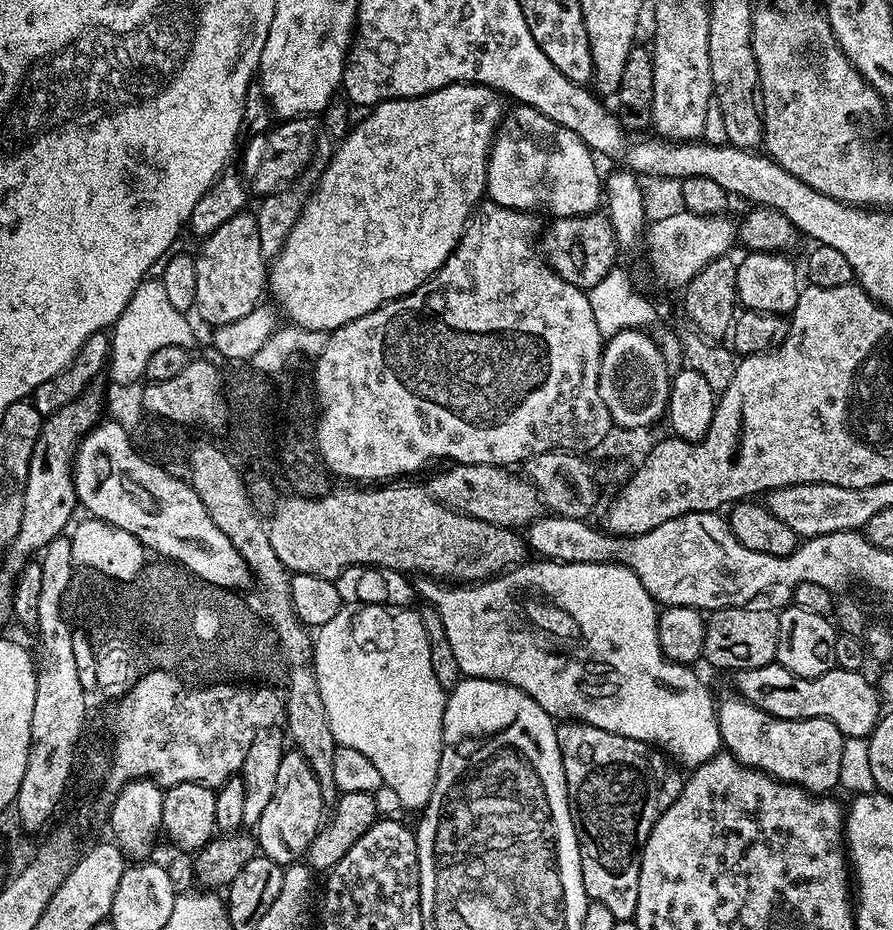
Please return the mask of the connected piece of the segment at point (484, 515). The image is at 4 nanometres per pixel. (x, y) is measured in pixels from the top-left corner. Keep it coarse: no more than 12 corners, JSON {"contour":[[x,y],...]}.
{"contour":[[453,463],[426,491],[500,527],[537,520],[542,501],[509,467]]}

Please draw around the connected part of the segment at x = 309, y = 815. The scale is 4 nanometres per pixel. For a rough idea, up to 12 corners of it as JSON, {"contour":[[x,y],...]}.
{"contour":[[285,751],[254,826],[259,851],[297,863],[326,801],[300,752]]}

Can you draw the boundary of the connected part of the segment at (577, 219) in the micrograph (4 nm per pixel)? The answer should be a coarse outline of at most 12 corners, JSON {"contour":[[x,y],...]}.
{"contour":[[607,213],[557,217],[540,248],[549,267],[589,291],[616,266]]}

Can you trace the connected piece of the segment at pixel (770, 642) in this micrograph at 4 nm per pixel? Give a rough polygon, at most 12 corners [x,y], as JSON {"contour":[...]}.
{"contour":[[721,608],[706,620],[705,661],[739,670],[773,663],[778,615]]}

